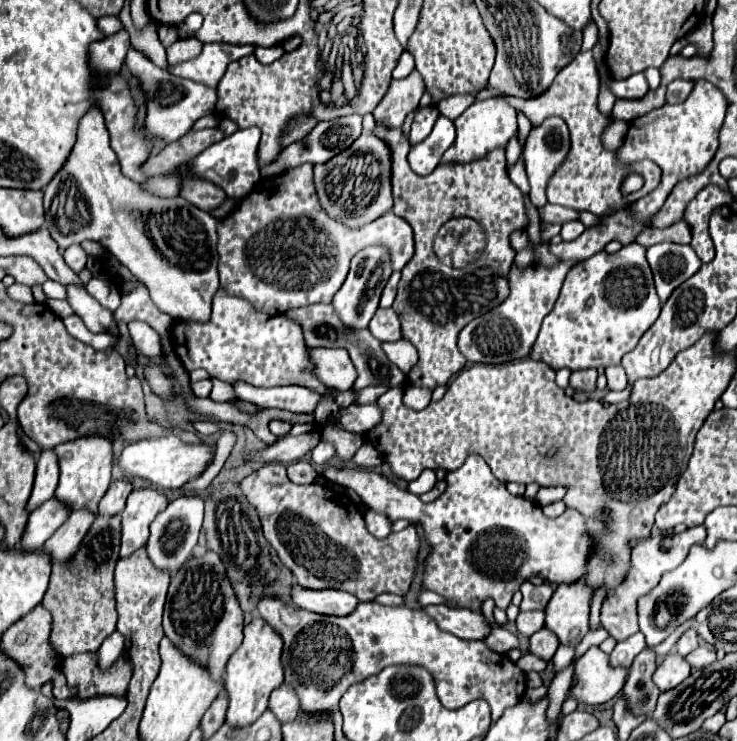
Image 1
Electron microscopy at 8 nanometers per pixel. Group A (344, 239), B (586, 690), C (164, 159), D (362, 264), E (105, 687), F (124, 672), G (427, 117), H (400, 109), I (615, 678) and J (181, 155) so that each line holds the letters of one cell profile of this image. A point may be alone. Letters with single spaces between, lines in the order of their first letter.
A
B I
C J
D
E F
G
H

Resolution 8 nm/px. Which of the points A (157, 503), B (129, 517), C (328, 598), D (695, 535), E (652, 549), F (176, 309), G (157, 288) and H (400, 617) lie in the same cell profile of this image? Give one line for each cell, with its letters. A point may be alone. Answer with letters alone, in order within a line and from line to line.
A B
C
D E
F G
H

